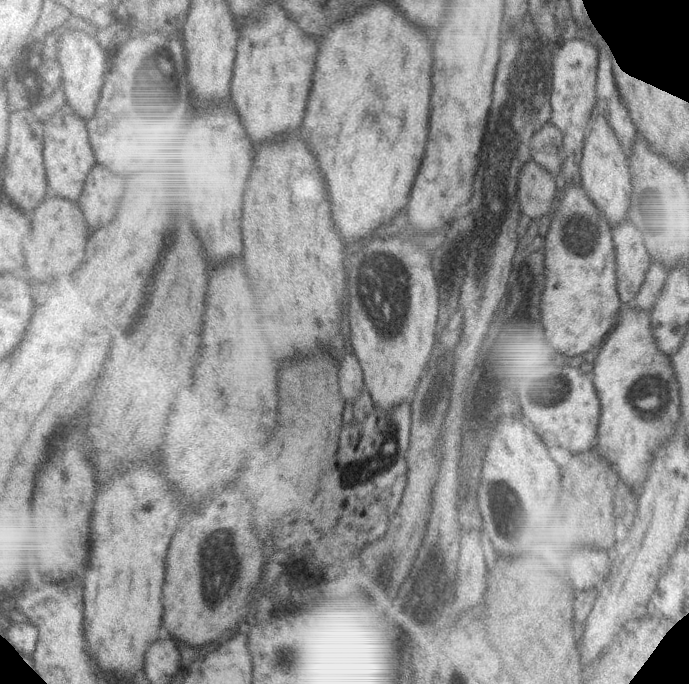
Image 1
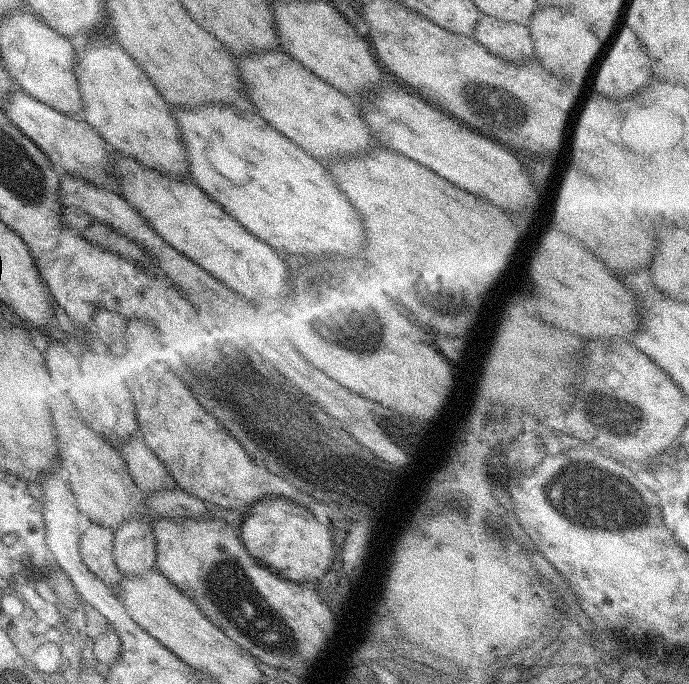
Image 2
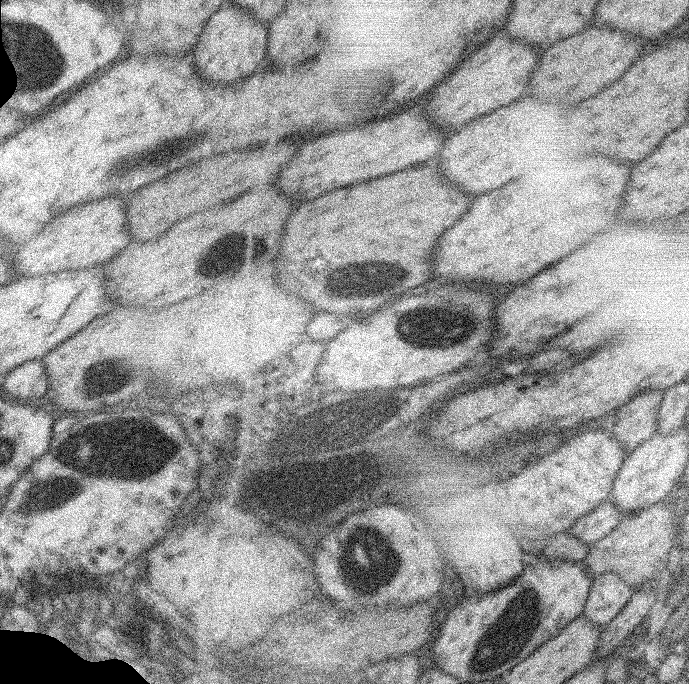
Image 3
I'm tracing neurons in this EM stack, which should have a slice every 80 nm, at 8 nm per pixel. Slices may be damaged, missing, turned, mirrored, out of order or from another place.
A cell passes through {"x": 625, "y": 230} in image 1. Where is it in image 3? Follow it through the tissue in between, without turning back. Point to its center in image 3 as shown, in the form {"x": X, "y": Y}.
{"x": 589, "y": 531}

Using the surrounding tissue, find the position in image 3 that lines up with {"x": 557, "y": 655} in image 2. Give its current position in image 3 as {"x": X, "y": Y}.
{"x": 137, "y": 610}

